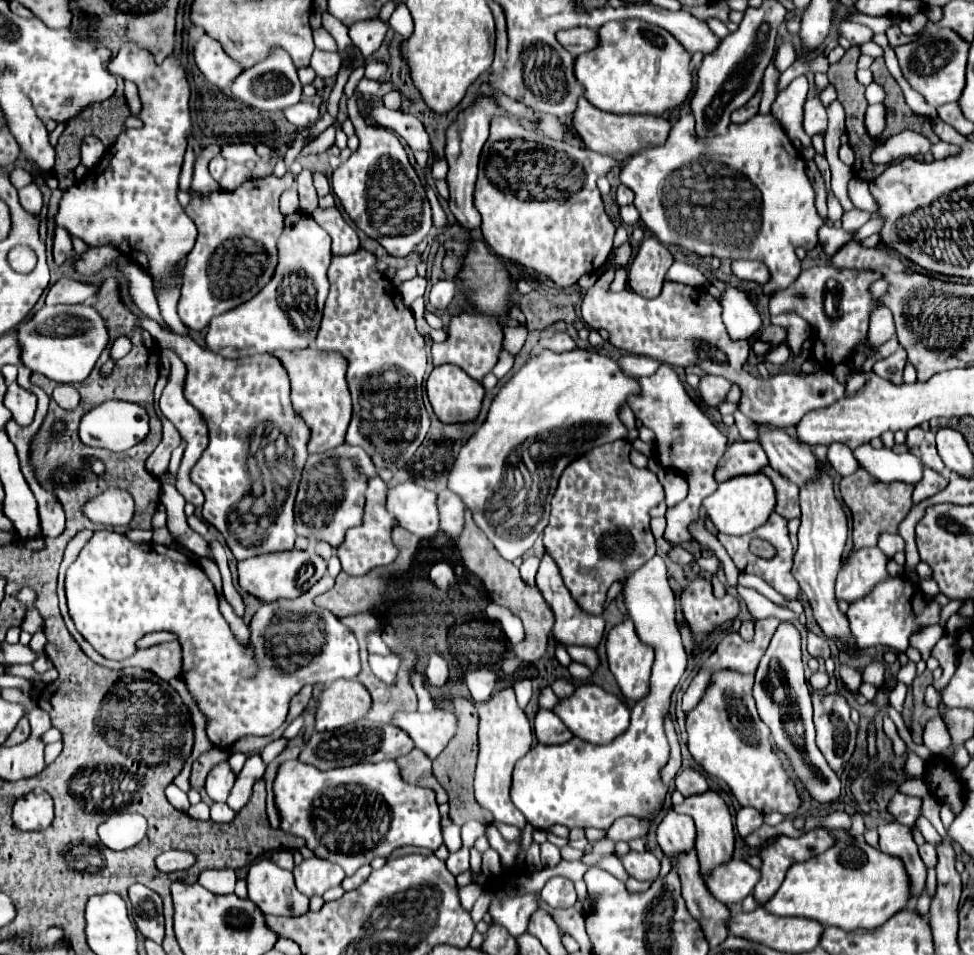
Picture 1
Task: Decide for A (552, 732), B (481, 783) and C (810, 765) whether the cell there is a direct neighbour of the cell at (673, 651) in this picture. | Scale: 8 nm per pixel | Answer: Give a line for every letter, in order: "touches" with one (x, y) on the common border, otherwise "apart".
A: touches (555, 743)
B: touches (510, 787)
C: apart

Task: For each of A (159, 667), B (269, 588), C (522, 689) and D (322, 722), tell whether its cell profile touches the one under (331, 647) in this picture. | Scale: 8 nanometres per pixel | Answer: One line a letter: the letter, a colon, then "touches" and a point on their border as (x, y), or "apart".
A: touches (181, 656)
B: touches (297, 596)
C: apart
D: touches (346, 678)

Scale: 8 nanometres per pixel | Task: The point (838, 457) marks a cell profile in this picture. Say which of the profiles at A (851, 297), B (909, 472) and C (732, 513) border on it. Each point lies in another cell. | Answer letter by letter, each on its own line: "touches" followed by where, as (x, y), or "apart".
A: apart
B: touches (854, 457)
C: apart

